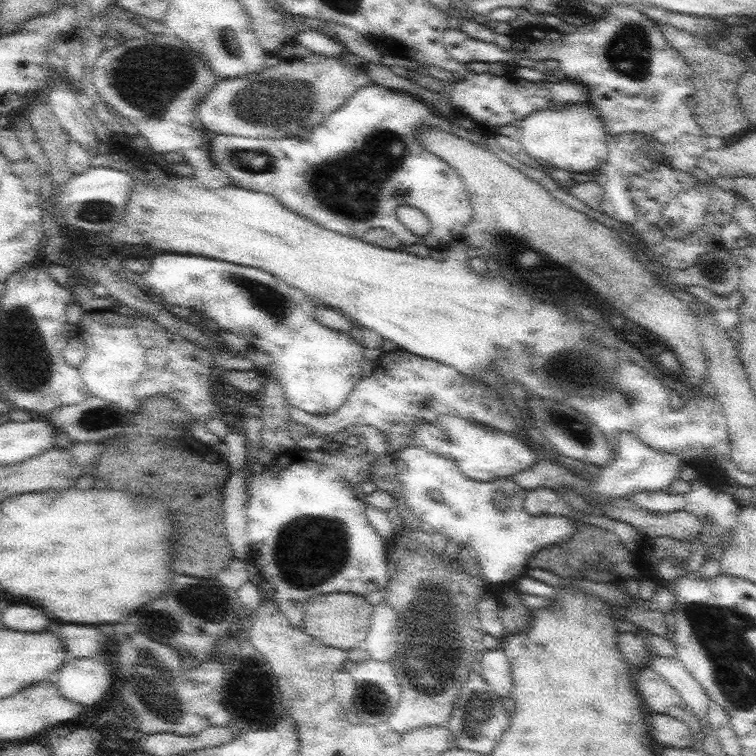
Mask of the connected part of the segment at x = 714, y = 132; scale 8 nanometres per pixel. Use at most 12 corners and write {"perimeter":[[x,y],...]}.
{"perimeter":[[655,24],[693,70],[693,112],[707,138],[751,126],[737,92],[749,64],[703,36]]}

